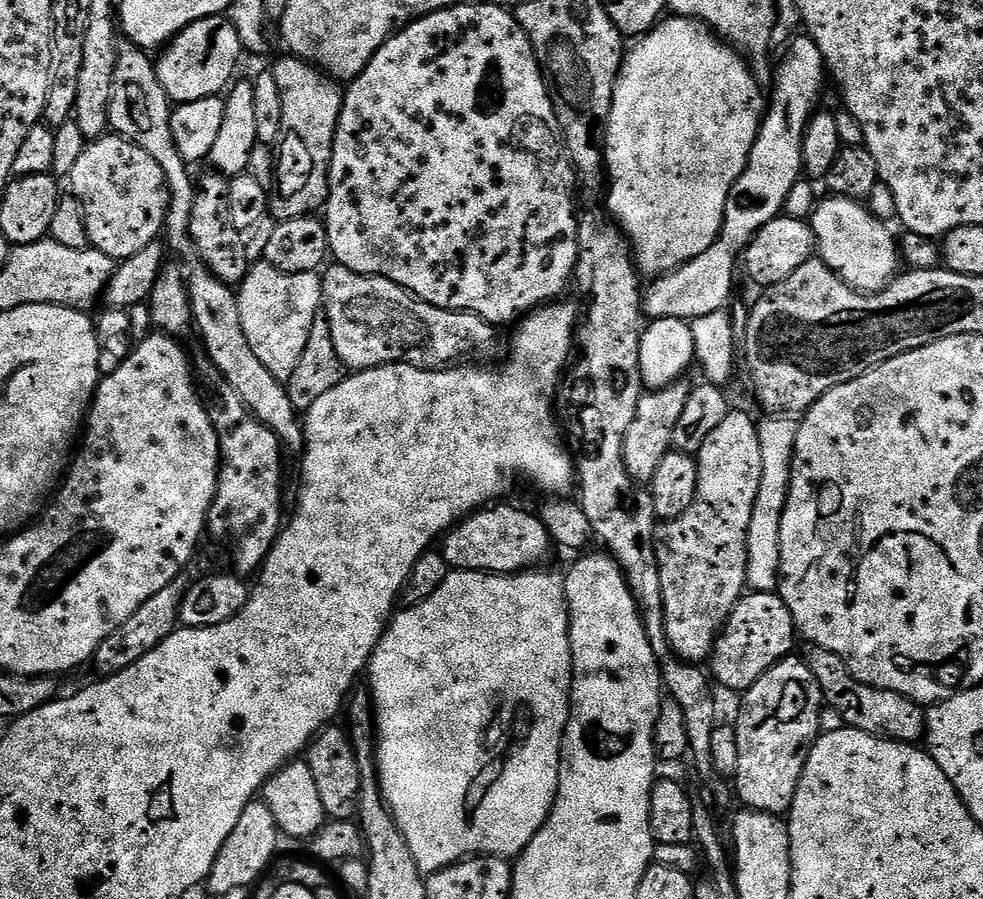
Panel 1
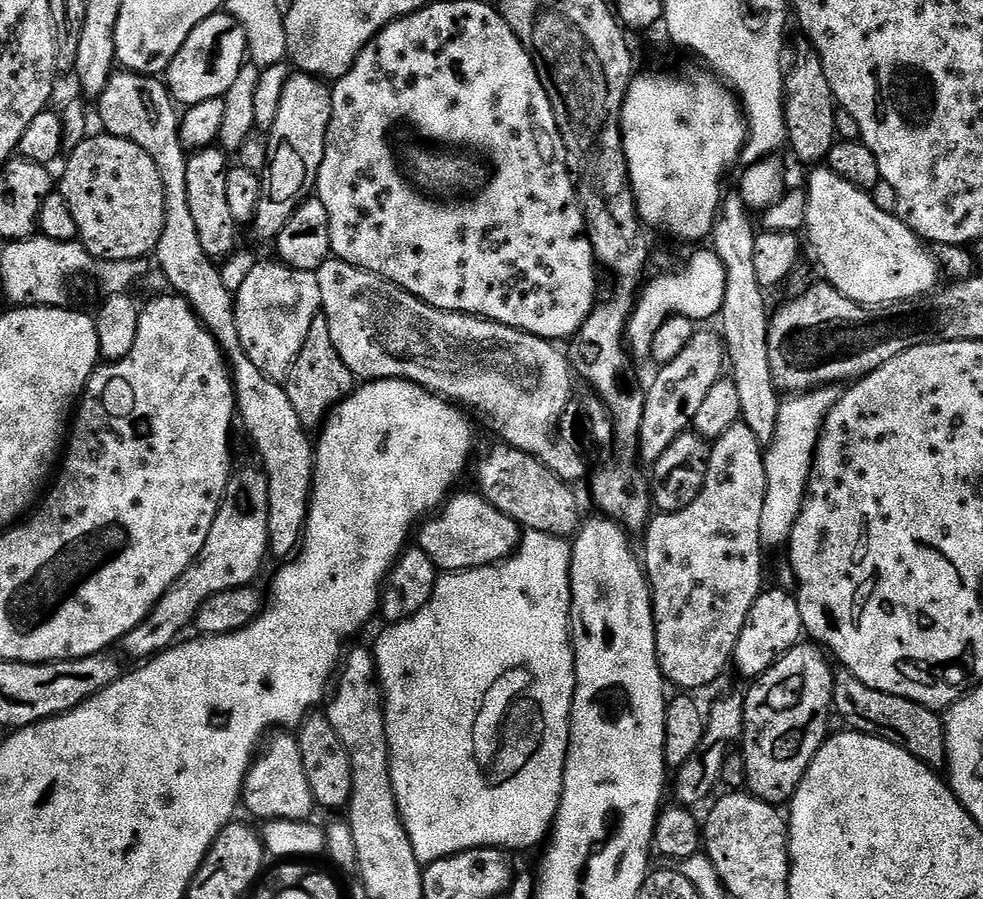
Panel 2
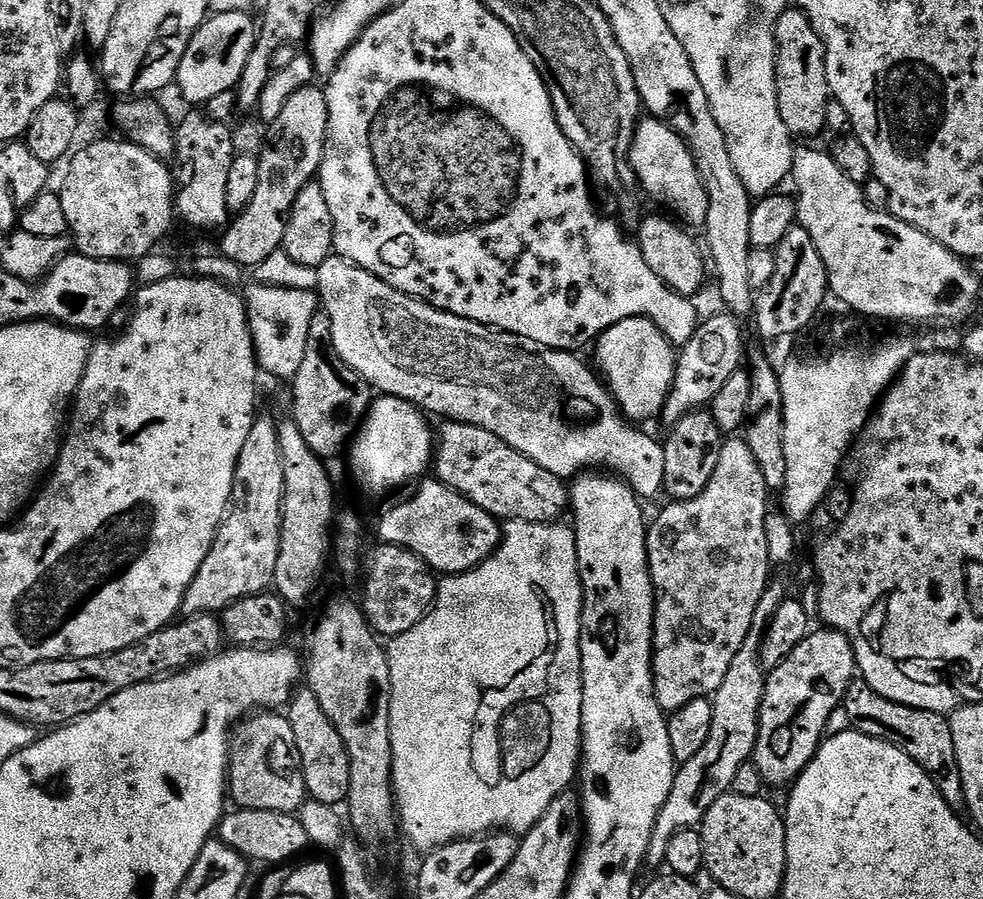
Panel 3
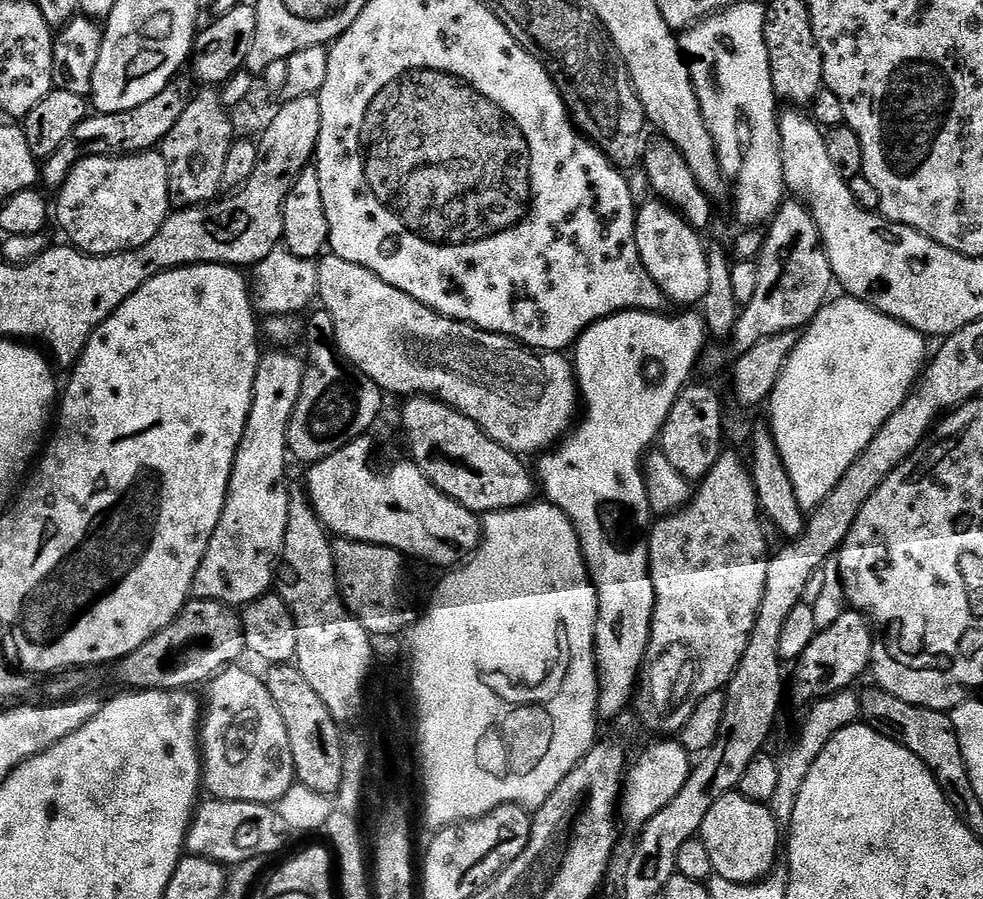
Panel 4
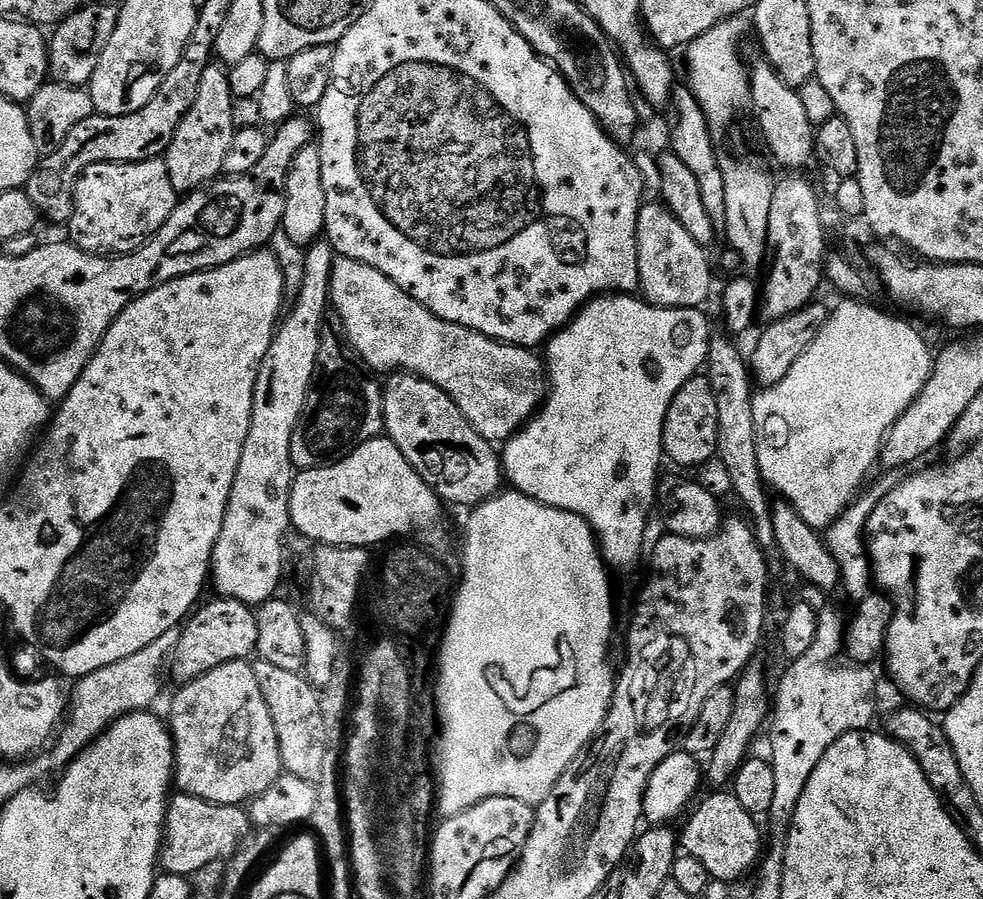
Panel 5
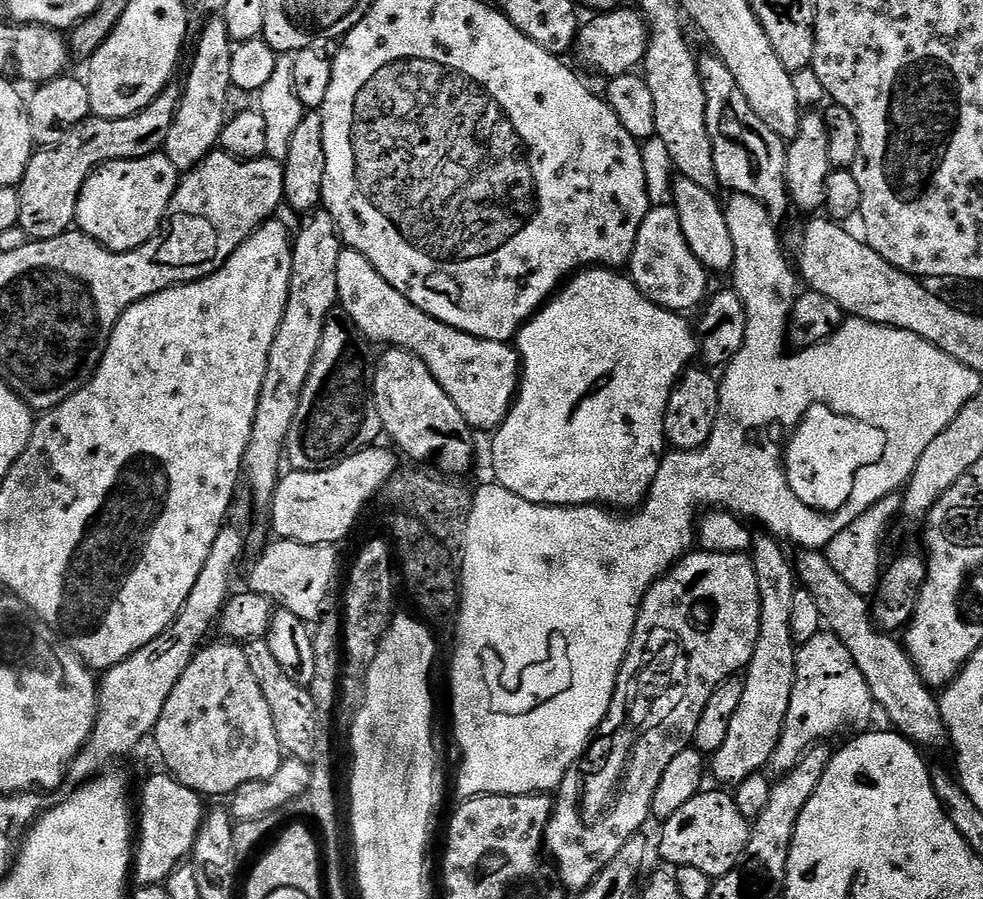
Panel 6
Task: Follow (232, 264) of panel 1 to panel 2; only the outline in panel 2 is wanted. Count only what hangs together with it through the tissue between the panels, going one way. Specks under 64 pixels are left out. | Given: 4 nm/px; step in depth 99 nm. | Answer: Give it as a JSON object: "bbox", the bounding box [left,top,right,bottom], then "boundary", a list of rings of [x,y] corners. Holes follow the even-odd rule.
{"bbox":[186,146,236,258],"boundary":[[[219,146],[197,148],[188,157],[186,166],[186,184],[190,194],[190,215],[198,229],[198,238],[202,241],[202,250],[213,258],[228,256],[236,248],[236,219],[230,214],[226,195],[226,174],[230,167],[229,153]]]}

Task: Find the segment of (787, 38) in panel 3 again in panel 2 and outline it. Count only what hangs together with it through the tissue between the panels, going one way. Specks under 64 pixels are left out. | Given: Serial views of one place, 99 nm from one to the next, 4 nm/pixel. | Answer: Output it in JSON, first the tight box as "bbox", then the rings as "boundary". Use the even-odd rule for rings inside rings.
{"bbox":[784,42,838,166],"boundary":[[[803,42],[796,48],[792,65],[787,65],[784,78],[784,121],[788,131],[787,147],[807,166],[820,166],[827,161],[830,150],[838,139],[836,114],[838,105],[826,82],[826,70],[822,58],[811,43]]]}

